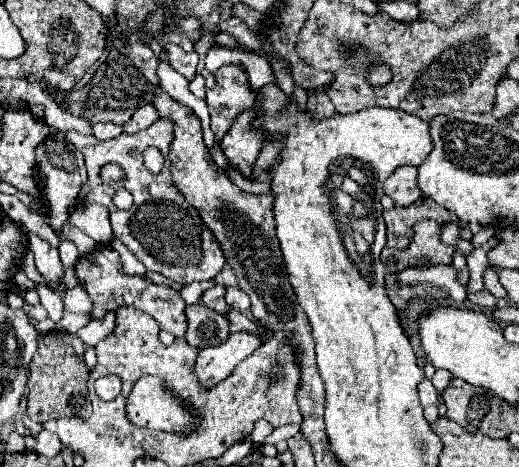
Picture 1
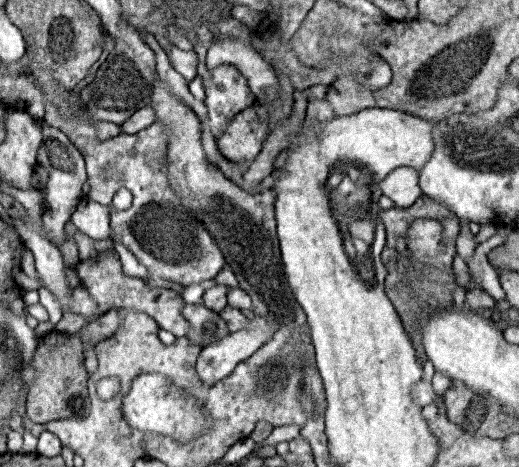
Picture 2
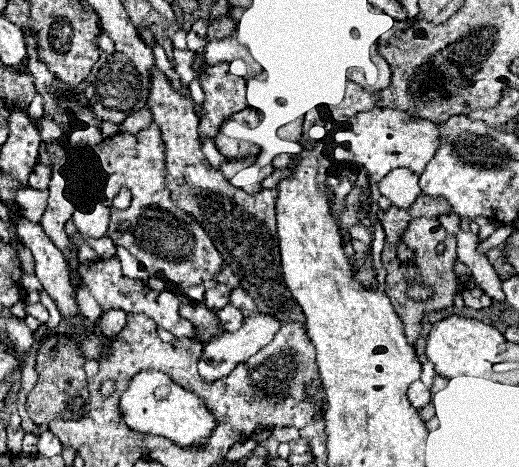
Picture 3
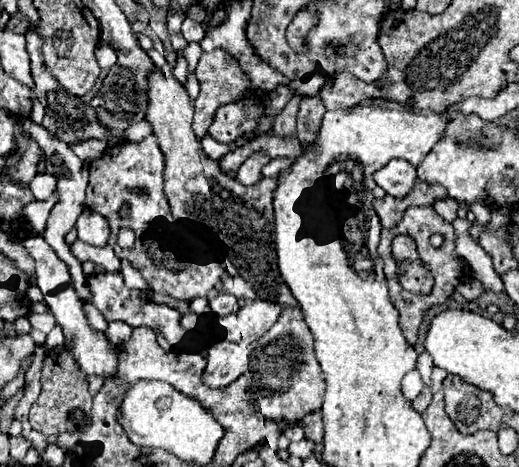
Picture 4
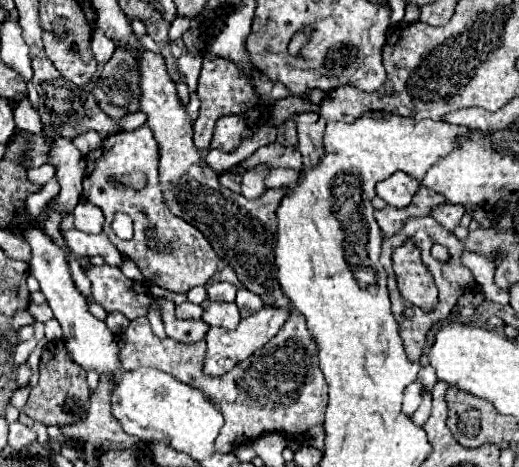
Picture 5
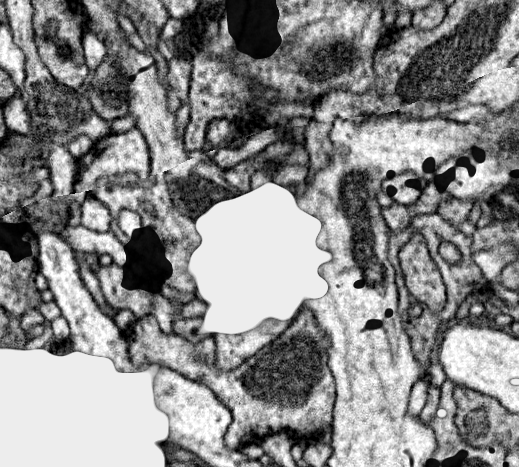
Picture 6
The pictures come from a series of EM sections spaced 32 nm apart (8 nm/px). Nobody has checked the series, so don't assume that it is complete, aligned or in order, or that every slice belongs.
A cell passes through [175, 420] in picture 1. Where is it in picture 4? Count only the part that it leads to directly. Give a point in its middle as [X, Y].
[154, 416]

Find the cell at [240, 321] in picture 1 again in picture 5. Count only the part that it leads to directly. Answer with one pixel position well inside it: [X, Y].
[228, 317]

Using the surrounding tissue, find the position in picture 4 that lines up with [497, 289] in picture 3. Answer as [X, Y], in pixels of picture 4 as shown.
[494, 278]

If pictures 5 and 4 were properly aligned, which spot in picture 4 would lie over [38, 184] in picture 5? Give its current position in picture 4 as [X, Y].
[41, 195]

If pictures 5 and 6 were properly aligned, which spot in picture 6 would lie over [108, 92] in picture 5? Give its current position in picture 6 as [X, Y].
[100, 94]

